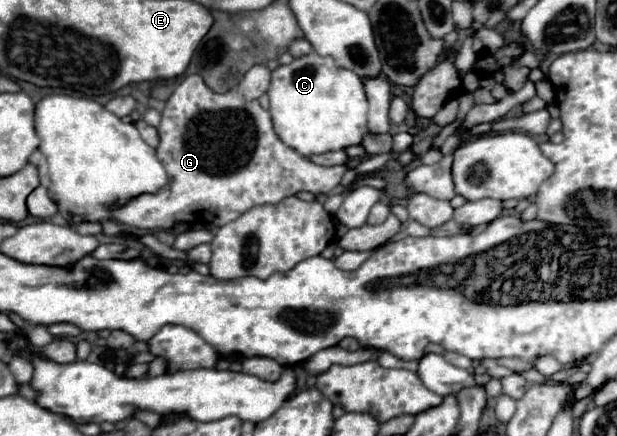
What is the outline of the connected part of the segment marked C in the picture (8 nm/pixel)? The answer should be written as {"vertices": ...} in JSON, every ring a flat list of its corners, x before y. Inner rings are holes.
{"vertices":[[309,53,293,59,289,65,279,65,271,73,267,95,275,133,303,157,359,145,367,135,367,97,363,81,353,71,337,67,331,57]]}

